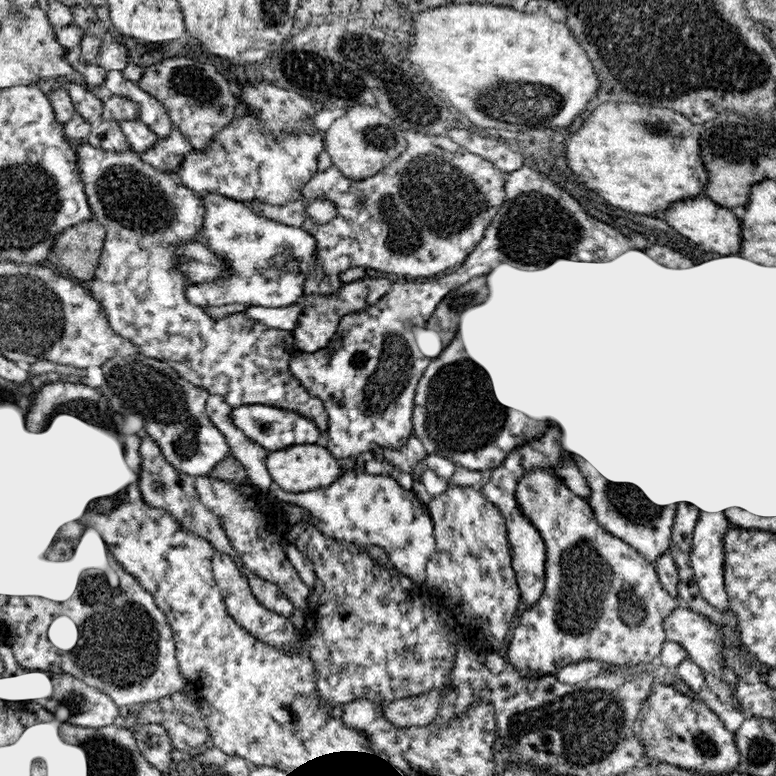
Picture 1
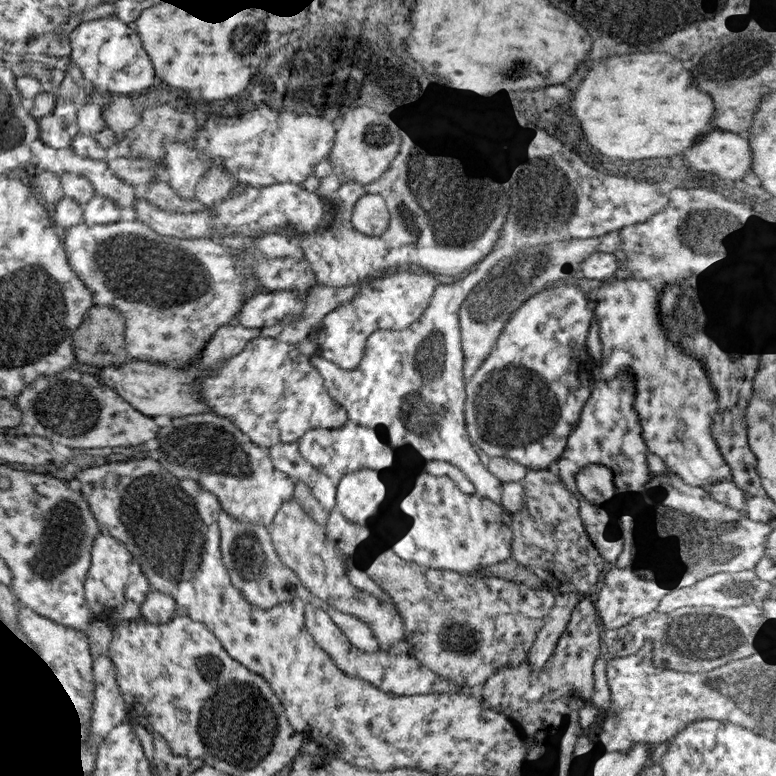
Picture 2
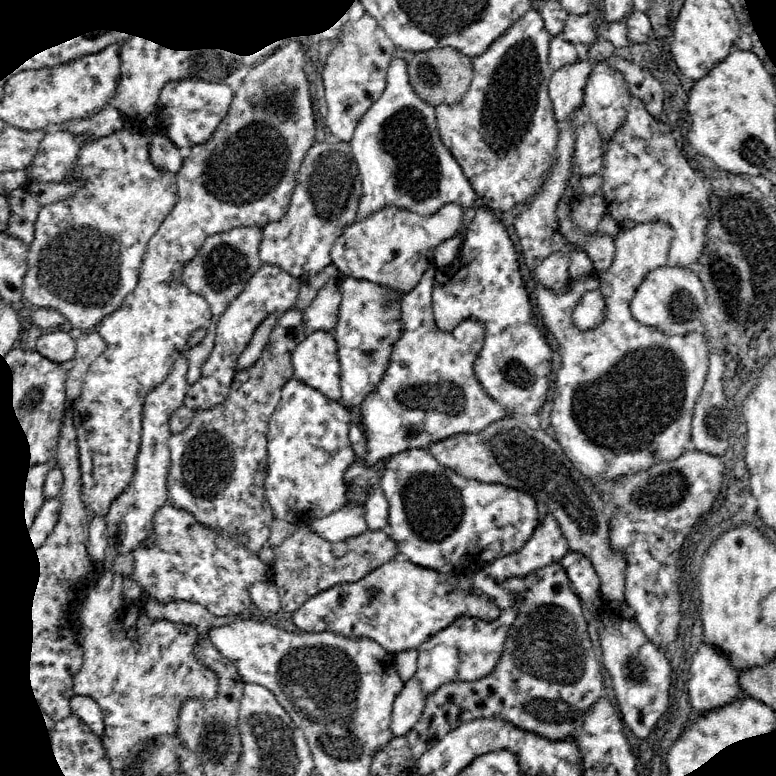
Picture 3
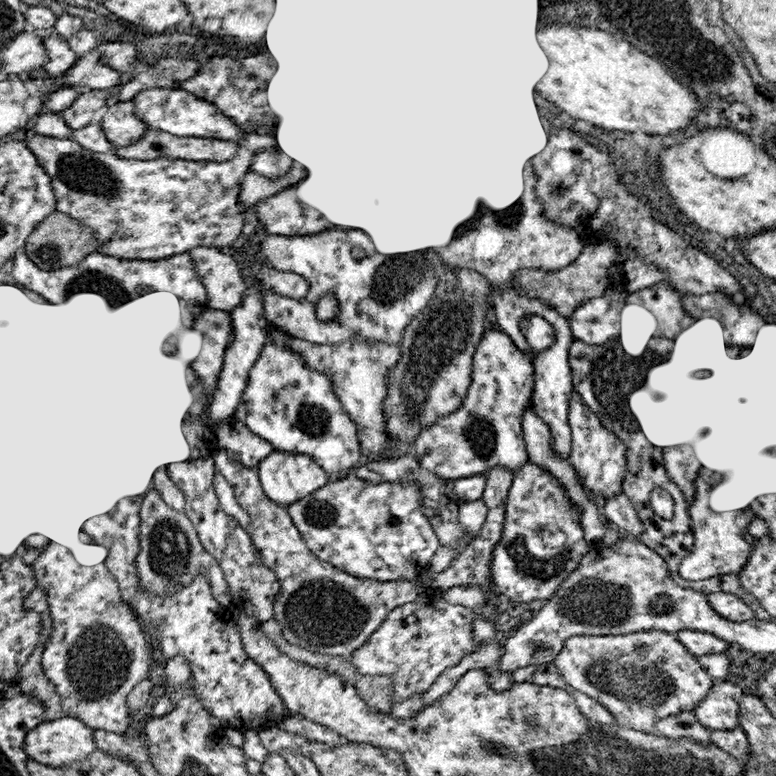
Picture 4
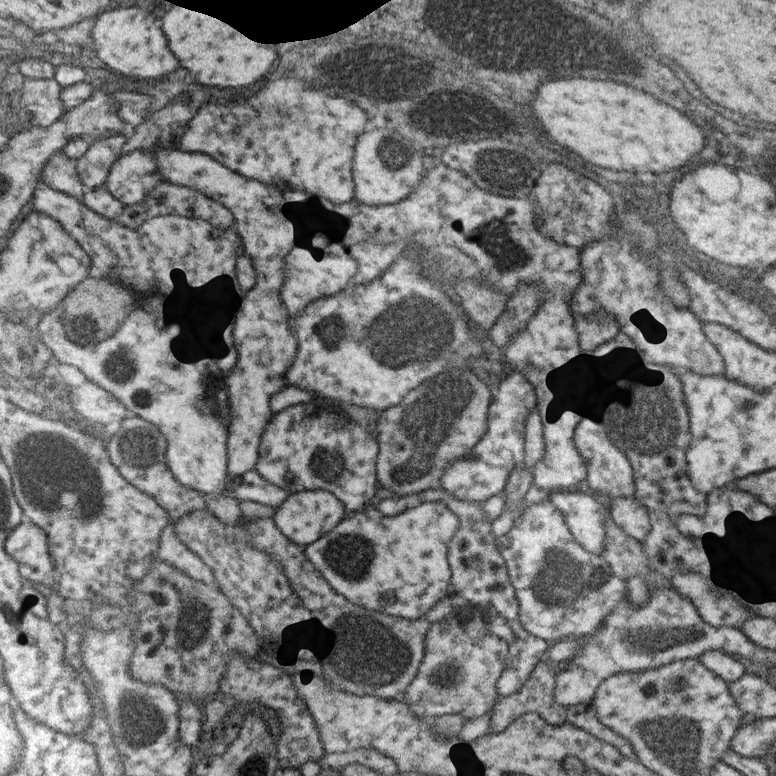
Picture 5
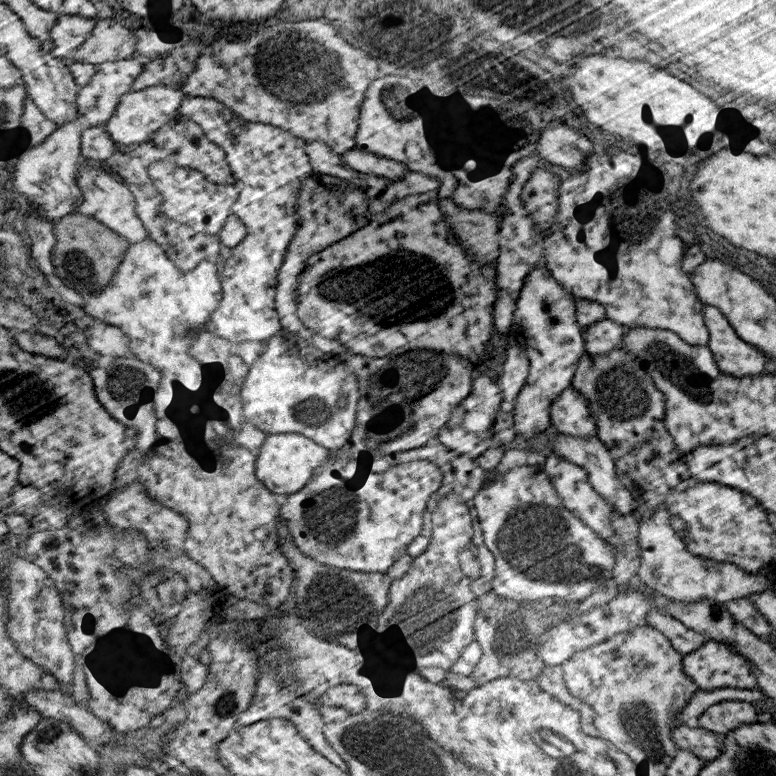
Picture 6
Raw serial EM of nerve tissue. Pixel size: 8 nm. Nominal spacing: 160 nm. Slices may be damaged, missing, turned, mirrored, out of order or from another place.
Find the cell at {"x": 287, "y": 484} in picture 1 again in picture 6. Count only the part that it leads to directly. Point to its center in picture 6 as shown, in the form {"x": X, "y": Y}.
{"x": 285, "y": 461}

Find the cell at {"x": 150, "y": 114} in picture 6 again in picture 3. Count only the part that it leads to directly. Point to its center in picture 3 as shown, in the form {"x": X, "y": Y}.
{"x": 567, "y": 86}

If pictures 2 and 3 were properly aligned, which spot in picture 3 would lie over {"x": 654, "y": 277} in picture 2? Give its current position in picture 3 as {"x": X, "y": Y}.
{"x": 578, "y": 618}

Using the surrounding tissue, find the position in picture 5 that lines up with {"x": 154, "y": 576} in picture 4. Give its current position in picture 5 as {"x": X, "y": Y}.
{"x": 182, "y": 630}

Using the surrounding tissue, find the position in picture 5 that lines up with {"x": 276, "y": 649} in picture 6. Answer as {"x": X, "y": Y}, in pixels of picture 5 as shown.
{"x": 308, "y": 702}

